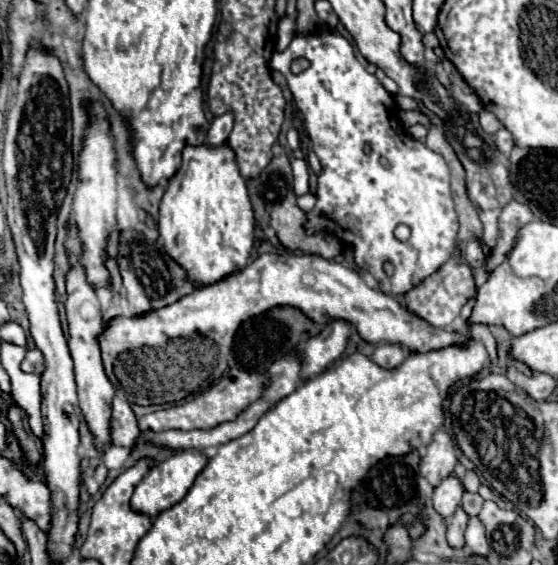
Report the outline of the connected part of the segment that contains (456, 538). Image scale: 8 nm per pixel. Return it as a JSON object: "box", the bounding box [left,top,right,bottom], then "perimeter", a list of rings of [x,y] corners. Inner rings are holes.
{"box":[446,507,468,547],"perimeter":[[[458,507],[454,511],[454,515],[446,519],[446,523],[448,523],[448,543],[452,547],[462,547],[464,545],[464,529],[468,523],[466,511],[462,507]]]}

